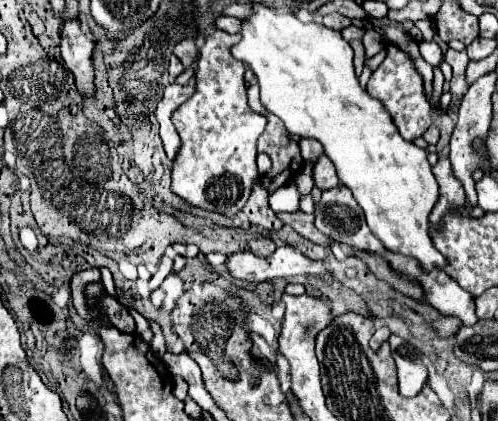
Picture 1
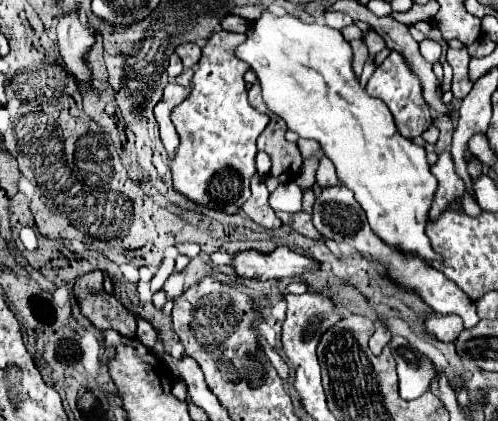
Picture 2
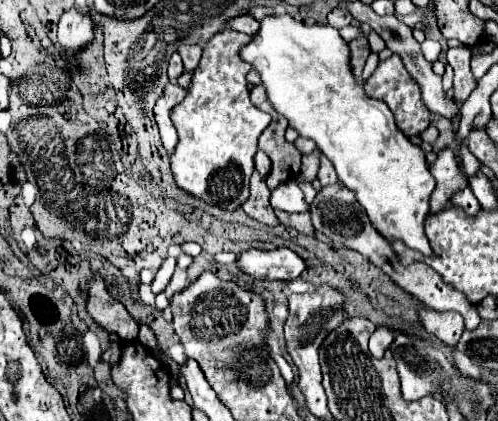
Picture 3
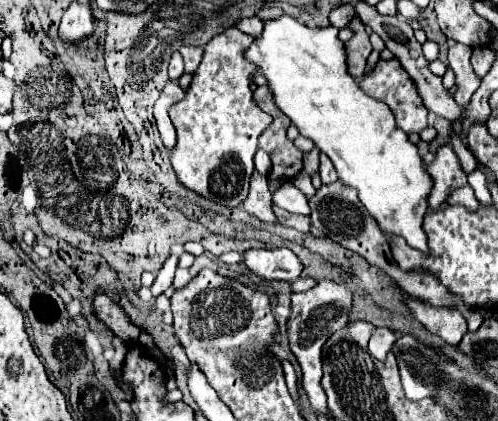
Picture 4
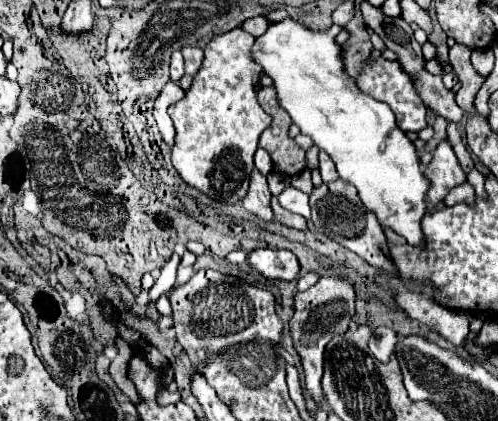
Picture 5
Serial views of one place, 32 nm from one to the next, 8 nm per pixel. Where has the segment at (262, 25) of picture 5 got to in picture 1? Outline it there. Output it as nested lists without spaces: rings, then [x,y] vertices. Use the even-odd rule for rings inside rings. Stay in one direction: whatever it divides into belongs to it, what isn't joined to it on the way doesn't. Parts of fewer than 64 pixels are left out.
[[[220,16],[220,20],[216,20],[216,26],[228,34],[236,34],[242,30],[242,20],[232,16]]]

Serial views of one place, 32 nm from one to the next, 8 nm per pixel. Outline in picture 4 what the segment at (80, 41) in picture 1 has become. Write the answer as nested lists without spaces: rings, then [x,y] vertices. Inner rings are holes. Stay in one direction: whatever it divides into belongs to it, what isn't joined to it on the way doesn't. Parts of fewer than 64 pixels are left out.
[[[72,2],[60,22],[60,38],[66,42],[80,42],[94,30],[94,16],[88,2]]]

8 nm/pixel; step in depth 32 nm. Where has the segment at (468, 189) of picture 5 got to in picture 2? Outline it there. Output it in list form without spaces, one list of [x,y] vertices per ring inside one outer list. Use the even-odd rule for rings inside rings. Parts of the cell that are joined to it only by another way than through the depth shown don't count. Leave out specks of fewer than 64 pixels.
[[[464,192],[462,194],[464,198],[460,200],[460,206],[462,206],[462,210],[468,214],[468,216],[478,216],[482,210],[480,210],[480,206],[478,206],[478,202],[468,194],[468,192]]]

